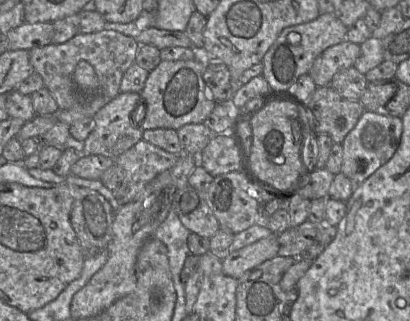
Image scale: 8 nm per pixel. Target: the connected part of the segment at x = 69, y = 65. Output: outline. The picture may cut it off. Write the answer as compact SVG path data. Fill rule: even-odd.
M103 29L102 31L93 33L77 33L71 39L61 44L50 43L45 46L32 48L29 50L29 60L34 72L41 76L44 87L47 88L55 99L59 110L68 110L79 102L79 97L81 99L90 97L89 95L84 95L80 92L73 79L73 73L79 61L87 61L90 63L98 78L96 93L90 95L103 95L105 99L112 100L120 93L120 84L124 73L133 63L135 63L139 46L136 39L131 36L115 30Z

